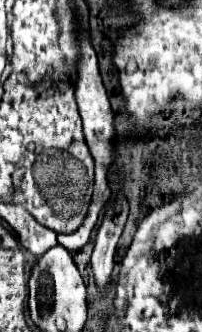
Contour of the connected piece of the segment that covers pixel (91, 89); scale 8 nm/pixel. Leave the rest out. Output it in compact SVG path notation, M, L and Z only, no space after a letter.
M89 40L80 42L80 53L81 57L77 59L79 75L75 79L75 99L77 99L79 113L81 113L81 119L83 119L83 135L85 135L89 151L91 151L91 155L95 159L95 183L93 183L93 195L91 195L89 211L87 211L81 227L77 231L73 231L73 233L61 233L57 237L59 245L63 245L69 251L79 251L89 241L89 235L91 235L91 229L97 223L99 211L103 209L103 205L107 203L107 199L111 195L107 173L109 173L109 167L111 167L111 161L113 161L113 145L111 145L111 141L113 141L113 135L115 135L115 131L113 131L113 113L111 113L111 105L109 105L109 99L107 99L101 75L99 75L97 53L95 53L95 49L93 49L93 45L91 45Z

